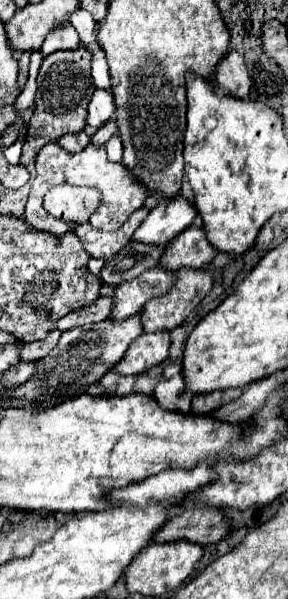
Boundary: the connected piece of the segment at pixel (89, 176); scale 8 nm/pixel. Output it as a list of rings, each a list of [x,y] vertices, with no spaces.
[[[51,142],[47,146],[43,146],[37,154],[37,172],[35,172],[35,180],[29,192],[29,200],[27,200],[27,208],[25,208],[25,220],[37,228],[37,230],[45,230],[51,234],[63,234],[67,230],[73,230],[73,224],[69,222],[59,222],[57,218],[49,216],[43,208],[43,196],[51,186],[57,184],[73,184],[73,186],[95,186],[101,190],[103,198],[101,204],[97,208],[97,212],[91,216],[91,224],[93,228],[99,230],[119,230],[125,220],[131,216],[131,212],[139,210],[139,206],[145,204],[149,190],[143,182],[139,182],[123,164],[111,162],[105,154],[103,148],[97,146],[87,146],[83,152],[79,154],[69,154],[65,152],[59,144]]]

